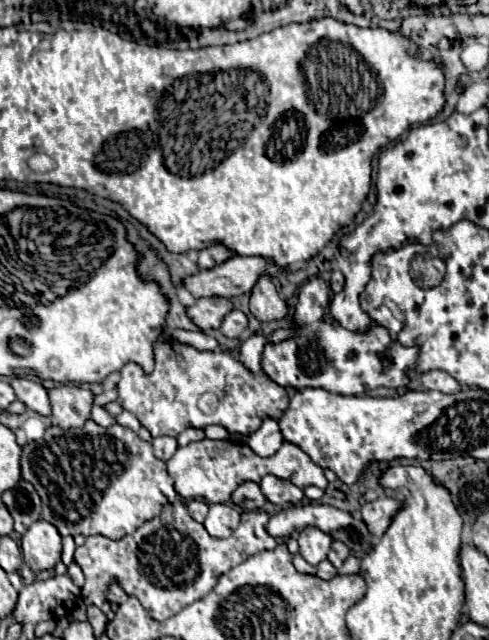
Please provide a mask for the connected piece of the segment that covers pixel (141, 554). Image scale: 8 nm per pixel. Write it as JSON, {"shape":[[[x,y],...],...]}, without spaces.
{"shape":[[[176,501],[164,505],[158,517],[144,523],[128,537],[112,541],[104,535],[92,535],[82,547],[76,547],[74,553],[74,561],[80,565],[86,577],[86,585],[82,587],[84,603],[102,607],[108,585],[116,581],[128,595],[140,599],[142,607],[152,619],[166,621],[186,605],[206,597],[216,587],[216,581],[222,573],[260,551],[274,549],[276,541],[266,531],[268,519],[268,513],[246,511],[242,513],[240,525],[230,537],[216,539],[208,535],[202,523],[188,515],[188,509],[182,501]]]}

